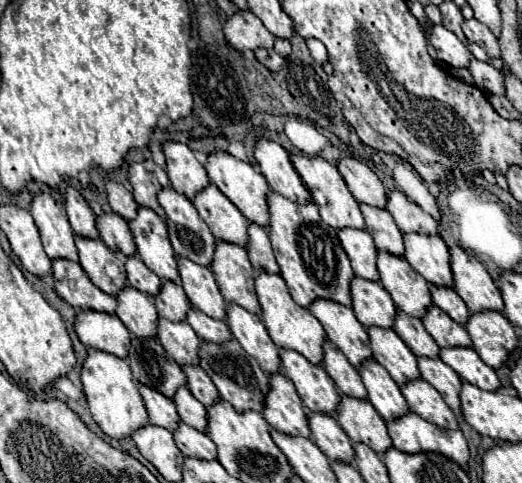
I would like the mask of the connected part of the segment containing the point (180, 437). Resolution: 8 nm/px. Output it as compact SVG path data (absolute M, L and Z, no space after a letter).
M179 423L179 429L173 437L175 437L175 443L183 451L185 457L197 457L203 461L211 461L217 457L215 443L205 433L197 431L185 423Z

